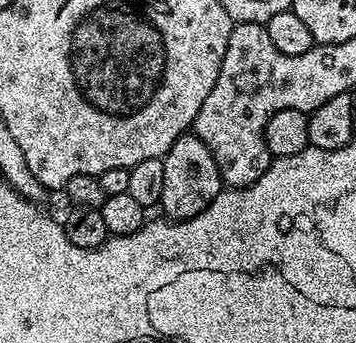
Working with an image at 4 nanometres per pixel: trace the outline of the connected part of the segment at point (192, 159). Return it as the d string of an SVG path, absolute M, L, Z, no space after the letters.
M192 132L182 134L168 148L164 164L164 189L160 192L158 206L163 210L167 219L175 222L183 222L186 218L196 216L216 200L216 196L221 194L224 183L220 176L220 168L204 140L200 140Z

